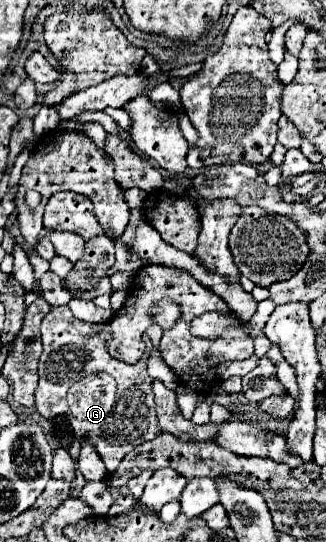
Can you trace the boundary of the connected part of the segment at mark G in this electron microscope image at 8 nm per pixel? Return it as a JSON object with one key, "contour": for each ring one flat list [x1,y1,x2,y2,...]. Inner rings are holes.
{"contour":[[56,306,46,314,46,318,42,320,42,326,40,326,44,352,38,362,40,384,36,388,36,410,44,418,64,416,70,422,74,438,76,438,68,446,72,460,78,460,80,440,84,438,84,440,90,440,94,450,106,462,108,472,114,474,118,468,118,462,128,452,132,452,136,446,156,438,160,434,160,428,156,422,156,406,154,406,154,396,152,396,152,388,150,388,152,378,146,372,148,352,140,362,136,362,132,366,124,364,120,360,114,360,106,352,106,340,110,338,110,332,106,332,106,328,108,328,106,324,86,324,82,320,76,320,68,306]]}

